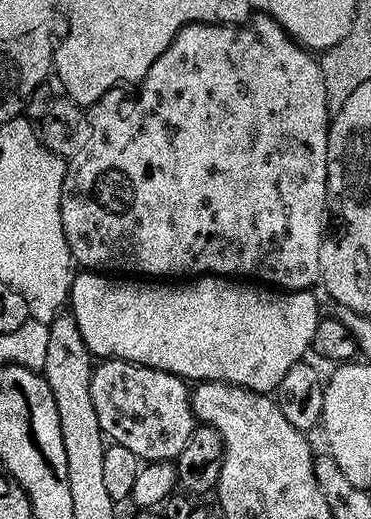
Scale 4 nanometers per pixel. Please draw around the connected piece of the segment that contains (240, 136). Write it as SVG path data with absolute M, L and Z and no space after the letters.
M263 21L253 27L220 27L215 23L191 23L184 27L182 33L178 33L176 40L158 57L158 61L150 69L144 82L139 84L140 96L137 99L123 99L120 93L113 93L102 97L87 112L88 124L90 125L90 142L86 149L78 153L76 159L71 160L68 176L64 182L62 193L62 225L66 233L66 241L72 250L72 258L81 268L92 273L119 273L124 277L147 277L152 281L184 281L189 277L227 277L233 281L255 281L260 285L267 285L272 289L283 289L285 292L306 291L321 282L320 262L322 261L322 249L324 248L324 236L326 234L326 216L328 215L328 154L330 153L330 133L334 112L328 102L328 90L324 74L320 68L320 59L313 52L301 47L279 23L275 21Z

